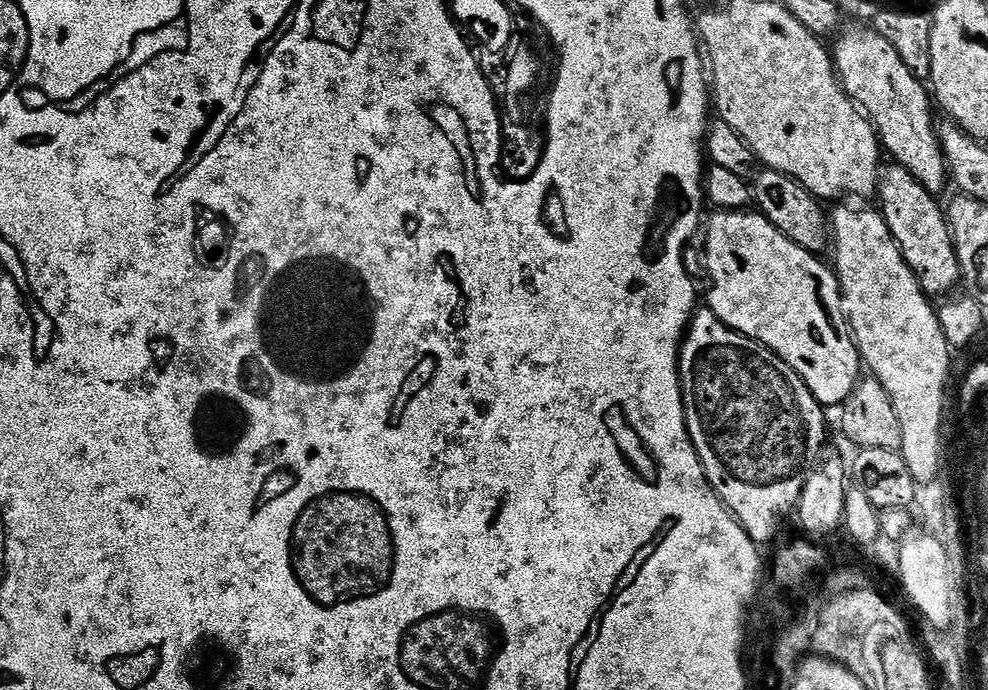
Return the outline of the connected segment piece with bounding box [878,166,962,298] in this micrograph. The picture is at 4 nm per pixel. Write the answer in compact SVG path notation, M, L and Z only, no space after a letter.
M892 166L883 173L878 184L879 207L898 242L912 273L918 278L920 288L929 297L944 296L957 283L961 283L959 256L953 244L948 217L935 195L926 191L905 168Z

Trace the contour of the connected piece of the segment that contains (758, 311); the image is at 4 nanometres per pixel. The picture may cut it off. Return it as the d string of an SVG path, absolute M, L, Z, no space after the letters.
M716 210L712 214L712 221L706 224L708 237L704 240L704 248L708 251L708 280L712 283L707 307L727 328L757 340L783 358L806 382L821 406L843 405L861 379L862 361L848 327L833 269L829 265L827 268L819 255L790 242L790 238L786 238L786 234L777 230L759 211Z

